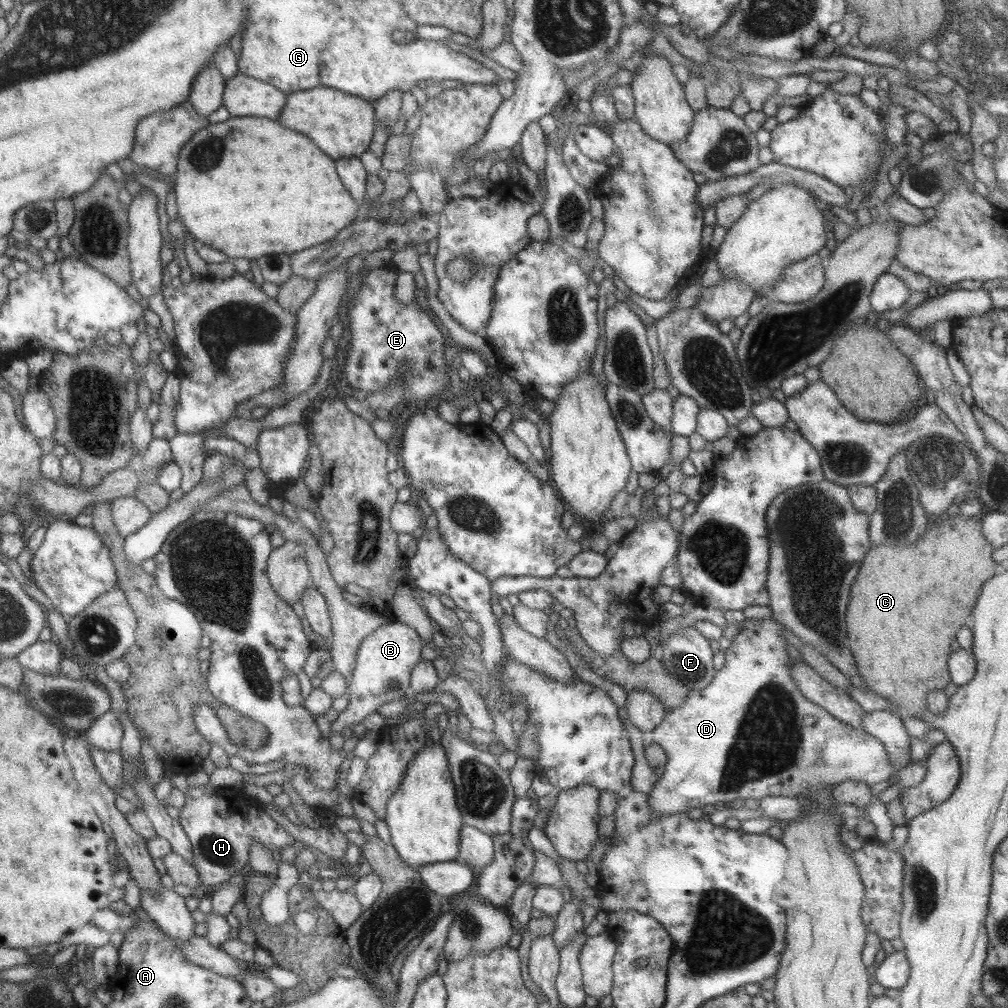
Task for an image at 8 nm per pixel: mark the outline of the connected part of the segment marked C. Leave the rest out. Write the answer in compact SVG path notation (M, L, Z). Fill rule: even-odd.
M959 514L944 516L939 521L931 522L924 537L913 546L873 546L863 557L863 564L851 583L846 606L846 646L853 655L857 675L862 678L866 689L901 708L901 714L897 715L901 720L921 717L928 708L926 694L930 690L942 690L951 682L947 666L949 646L956 640L955 632L965 624L965 618L975 606L975 598L982 582L997 573L992 559L994 548L981 534L980 518L981 516L973 518Z

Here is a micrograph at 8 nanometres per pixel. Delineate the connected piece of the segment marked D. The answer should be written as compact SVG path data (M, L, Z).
M773 616L763 619L744 619L741 625L739 632L730 639L729 646L724 650L724 665L714 672L713 680L701 690L690 689L680 706L667 710L661 723L651 731L652 743L657 744L663 750L667 762L664 765L663 775L653 784L653 790L647 794L646 802L648 803L646 805L650 812L656 816L669 816L681 812L687 813L691 808L699 808L703 811L710 810L717 802L734 805L749 798L759 801L767 796L801 797L801 795L805 795L805 791L815 791L815 789L823 789L827 785L840 784L846 781L863 782L871 787L887 780L893 771L888 761L889 755L885 753L883 744L873 736L866 734L862 729L853 729L836 720L799 692L790 673L790 666L788 665L790 664L790 657L785 651L786 642L781 635L784 626L778 623Z

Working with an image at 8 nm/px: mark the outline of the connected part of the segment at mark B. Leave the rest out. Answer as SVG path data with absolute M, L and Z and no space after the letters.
M387 622L368 634L358 646L355 666L348 686L348 702L338 713L333 726L337 730L360 725L365 716L376 712L377 707L391 700L399 700L410 686L411 670L420 661L422 639L406 624Z

